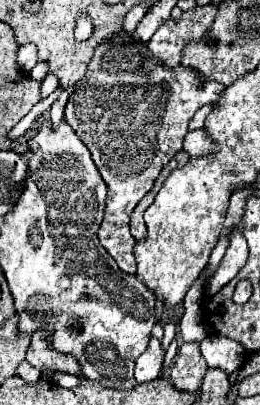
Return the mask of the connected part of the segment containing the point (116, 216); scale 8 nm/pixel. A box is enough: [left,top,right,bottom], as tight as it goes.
[51,32,225,274]

